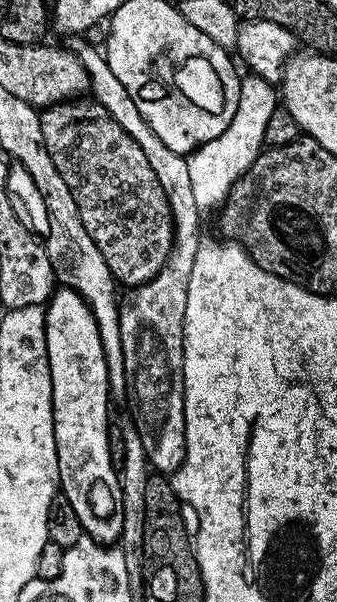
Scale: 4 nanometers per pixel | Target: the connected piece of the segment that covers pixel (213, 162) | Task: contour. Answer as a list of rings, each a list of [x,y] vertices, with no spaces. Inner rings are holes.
[[[254,75],[241,77],[239,107],[235,107],[235,119],[227,123],[227,131],[223,131],[223,135],[203,143],[188,154],[187,171],[191,175],[191,188],[197,202],[224,202],[233,184],[249,170],[258,153],[262,152],[271,111],[277,108],[279,108],[279,93],[272,84]]]

